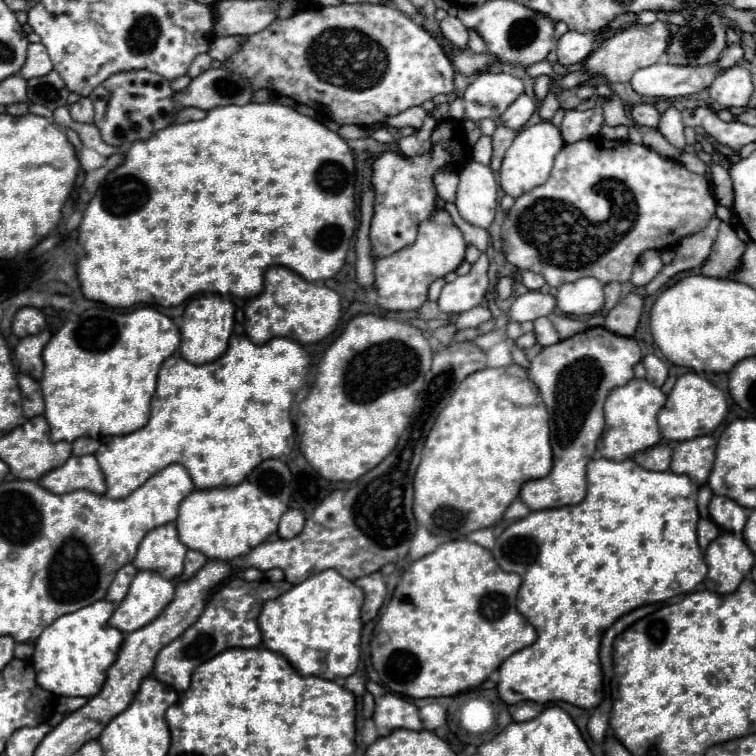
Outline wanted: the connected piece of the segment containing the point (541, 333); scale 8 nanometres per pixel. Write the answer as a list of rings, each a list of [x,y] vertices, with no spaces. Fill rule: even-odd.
[[[538,318],[534,322],[534,332],[536,332],[538,344],[542,344],[542,346],[552,346],[552,344],[556,344],[560,340],[554,324],[548,318]]]

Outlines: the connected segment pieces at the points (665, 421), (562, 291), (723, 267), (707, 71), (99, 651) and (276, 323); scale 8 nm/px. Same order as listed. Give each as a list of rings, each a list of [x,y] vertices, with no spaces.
[[[688,372],[680,376],[664,404],[664,408],[658,412],[658,424],[660,432],[670,442],[684,442],[692,440],[696,436],[708,436],[712,434],[726,418],[728,414],[728,402],[722,390],[718,390],[712,382],[706,378],[700,378],[694,372]]]
[[[580,278],[558,288],[556,304],[564,314],[592,316],[604,306],[604,286],[592,278]]]
[[[721,221],[714,250],[702,264],[702,274],[714,278],[732,278],[742,268],[744,250],[746,244],[738,238],[734,228],[728,222]]]
[[[652,64],[638,70],[630,84],[646,98],[682,98],[700,92],[712,84],[720,74],[716,64],[706,64],[704,68],[672,66],[672,64]]]
[[[100,600],[86,608],[80,608],[68,616],[54,620],[36,642],[32,664],[36,670],[36,682],[58,696],[84,696],[92,698],[100,692],[108,666],[116,660],[124,634],[108,624],[114,612],[114,604]]]
[[[272,266],[266,272],[264,292],[246,306],[246,336],[256,344],[264,344],[278,336],[298,344],[316,344],[334,332],[342,314],[340,308],[340,296],[332,288],[306,282],[286,266]]]

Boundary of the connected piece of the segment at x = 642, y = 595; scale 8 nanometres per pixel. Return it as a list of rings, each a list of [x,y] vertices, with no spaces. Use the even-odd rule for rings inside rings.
[[[592,460],[587,466],[586,471],[587,494],[584,500],[576,506],[566,506],[566,508],[548,508],[548,510],[536,510],[530,512],[526,518],[510,524],[498,538],[496,538],[496,546],[492,548],[492,556],[494,560],[500,564],[500,568],[504,572],[514,572],[522,578],[522,586],[518,592],[518,602],[516,608],[518,612],[536,628],[538,632],[538,640],[512,654],[510,658],[506,658],[502,662],[502,666],[498,668],[500,672],[500,680],[498,680],[498,694],[502,698],[502,702],[506,704],[518,704],[518,702],[536,702],[536,704],[548,704],[548,702],[568,702],[574,704],[578,708],[584,710],[594,710],[596,706],[600,706],[600,702],[604,700],[604,672],[602,672],[602,664],[600,664],[600,656],[598,656],[598,648],[600,648],[600,640],[602,634],[624,614],[646,606],[646,604],[656,604],[656,602],[668,602],[676,596],[682,594],[690,594],[704,578],[706,578],[706,562],[704,562],[704,554],[698,546],[698,536],[696,536],[696,524],[698,524],[698,508],[696,508],[696,488],[692,486],[692,482],[688,480],[688,476],[676,476],[674,472],[650,472],[640,468],[634,460]]]

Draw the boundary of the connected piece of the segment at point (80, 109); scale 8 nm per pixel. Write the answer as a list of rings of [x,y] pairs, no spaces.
[[[80,98],[76,104],[70,104],[70,116],[76,122],[92,124],[94,122],[94,106],[92,106],[90,98]]]

